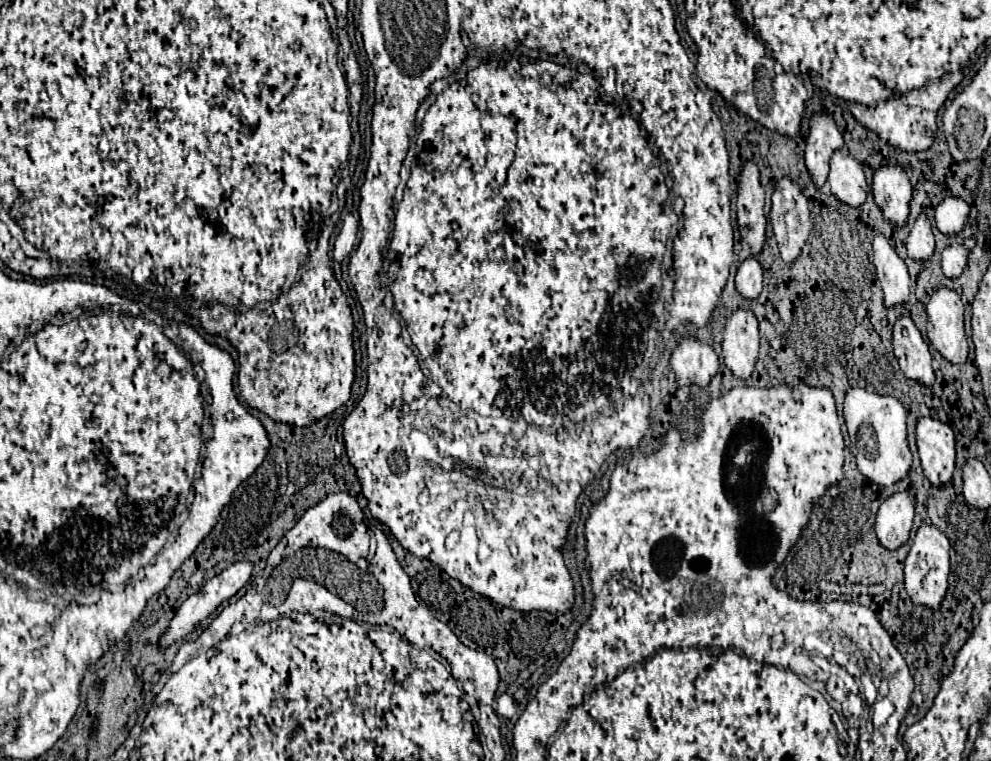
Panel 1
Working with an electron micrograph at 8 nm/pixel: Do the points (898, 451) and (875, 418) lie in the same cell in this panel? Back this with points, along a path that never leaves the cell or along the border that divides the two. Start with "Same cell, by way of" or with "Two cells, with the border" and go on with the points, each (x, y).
Same cell, by way of (883, 435)

